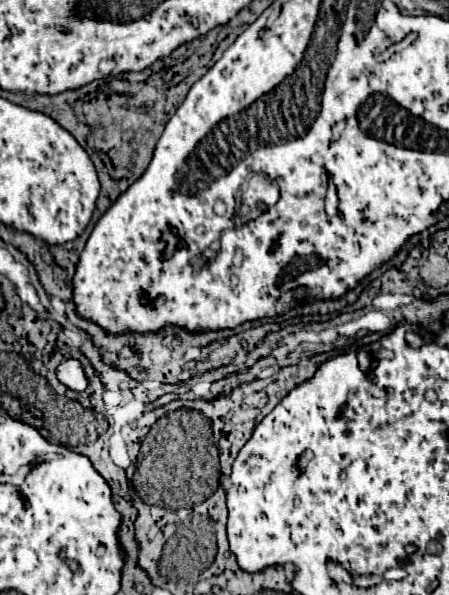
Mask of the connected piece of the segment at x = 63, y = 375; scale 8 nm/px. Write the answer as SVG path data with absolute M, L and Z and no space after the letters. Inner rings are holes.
M75 359L63 361L57 369L57 377L63 385L67 385L73 391L83 391L87 387L87 379L83 375L83 369L81 369L79 361L75 361Z

